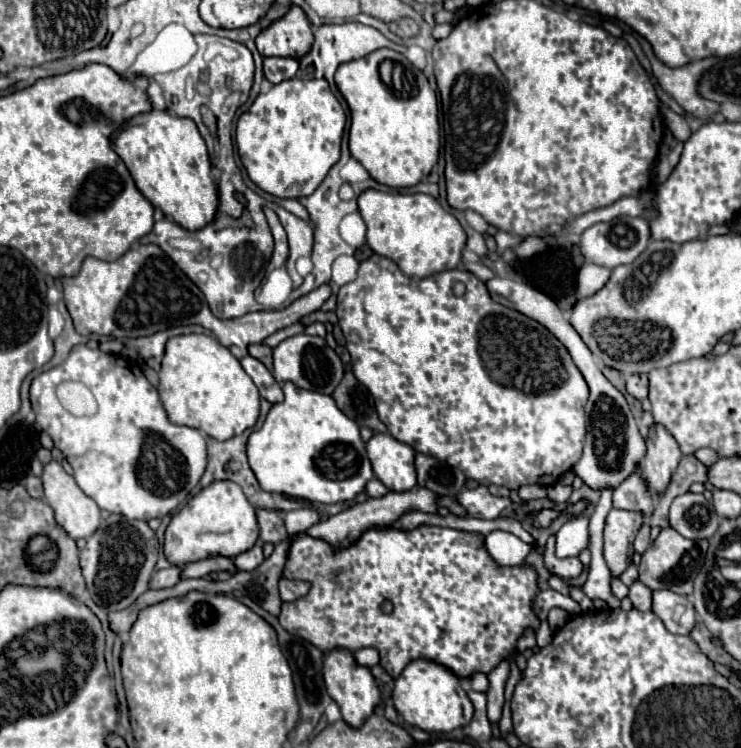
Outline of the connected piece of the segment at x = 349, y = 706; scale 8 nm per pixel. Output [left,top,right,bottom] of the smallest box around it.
[323,650,381,728]

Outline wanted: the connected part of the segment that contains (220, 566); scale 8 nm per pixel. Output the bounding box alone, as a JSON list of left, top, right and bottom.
[181,556,235,578]

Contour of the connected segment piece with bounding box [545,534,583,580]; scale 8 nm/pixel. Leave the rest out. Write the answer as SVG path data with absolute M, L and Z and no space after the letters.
M551 534L547 540L547 544L545 544L545 566L547 566L553 574L561 576L563 580L577 578L577 576L583 572L581 560L579 560L579 558L565 558L565 560L557 558L557 556L555 556L555 543L556 536L555 534Z

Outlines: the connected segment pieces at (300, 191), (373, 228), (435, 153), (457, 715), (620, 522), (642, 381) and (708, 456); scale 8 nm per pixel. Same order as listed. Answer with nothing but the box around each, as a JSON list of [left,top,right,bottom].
[[235,80,345,198],[357,190,465,278],[335,48,439,188],[393,660,473,732],[603,510,645,578],[627,374,647,400],[695,448,719,468]]

